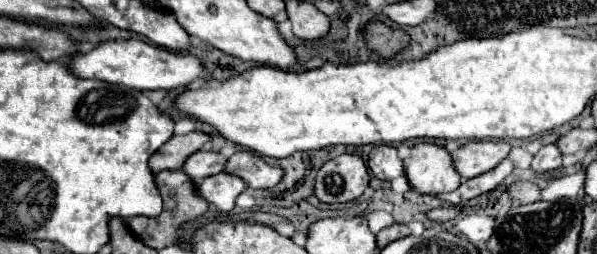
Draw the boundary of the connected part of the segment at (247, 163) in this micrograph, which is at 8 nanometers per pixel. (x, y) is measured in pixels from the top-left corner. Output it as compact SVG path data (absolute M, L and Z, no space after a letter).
M237 151L225 167L227 173L241 177L251 189L271 189L283 179L281 167L265 163L259 155L251 151Z

